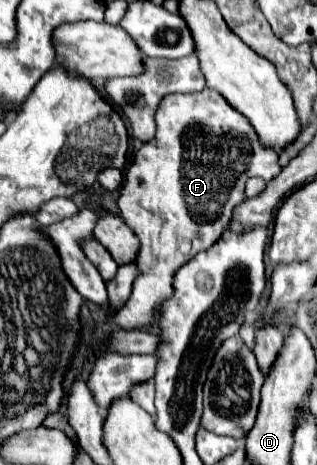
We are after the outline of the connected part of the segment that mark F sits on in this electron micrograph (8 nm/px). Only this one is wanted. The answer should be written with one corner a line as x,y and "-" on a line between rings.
209,87
199,93
165,95
163,103
159,103
157,107
155,119
157,135
137,151
131,167
127,169
117,201
123,221
141,241
141,249
137,255
139,275
133,283
133,293
121,307
121,311
117,311
113,317
117,329
123,331
141,329
157,321
163,299
171,297
175,271
183,267
183,263
191,261
199,251
211,247
229,227
235,207
245,201
247,179
261,177
263,181
271,181
281,171
277,163
277,153
263,147
249,121
241,113
233,111
231,105
227,105
227,101

